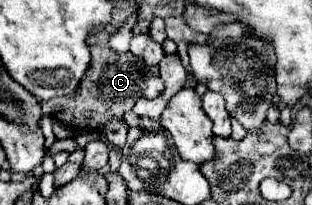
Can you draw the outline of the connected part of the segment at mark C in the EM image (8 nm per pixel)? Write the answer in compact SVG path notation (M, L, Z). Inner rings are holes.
M94 48L92 50L92 62L88 72L84 74L76 94L72 96L62 96L62 98L54 98L50 102L42 102L42 114L50 114L52 118L64 122L66 126L74 126L78 130L98 130L108 118L112 116L124 116L126 112L132 110L134 102L138 98L158 98L164 90L164 84L160 80L158 70L148 70L148 66L144 66L140 62L140 58L136 58L134 54L118 54L112 52L110 48Z

